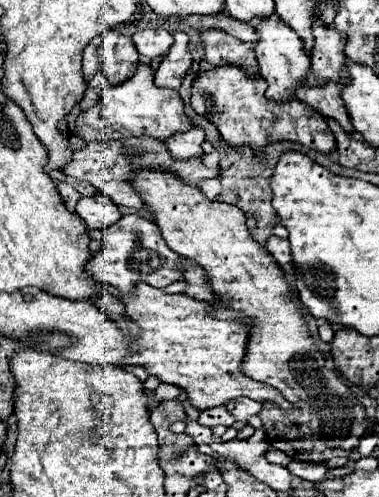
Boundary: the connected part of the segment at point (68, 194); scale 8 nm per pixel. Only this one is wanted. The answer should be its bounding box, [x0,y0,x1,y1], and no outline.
[56,182,80,212]

